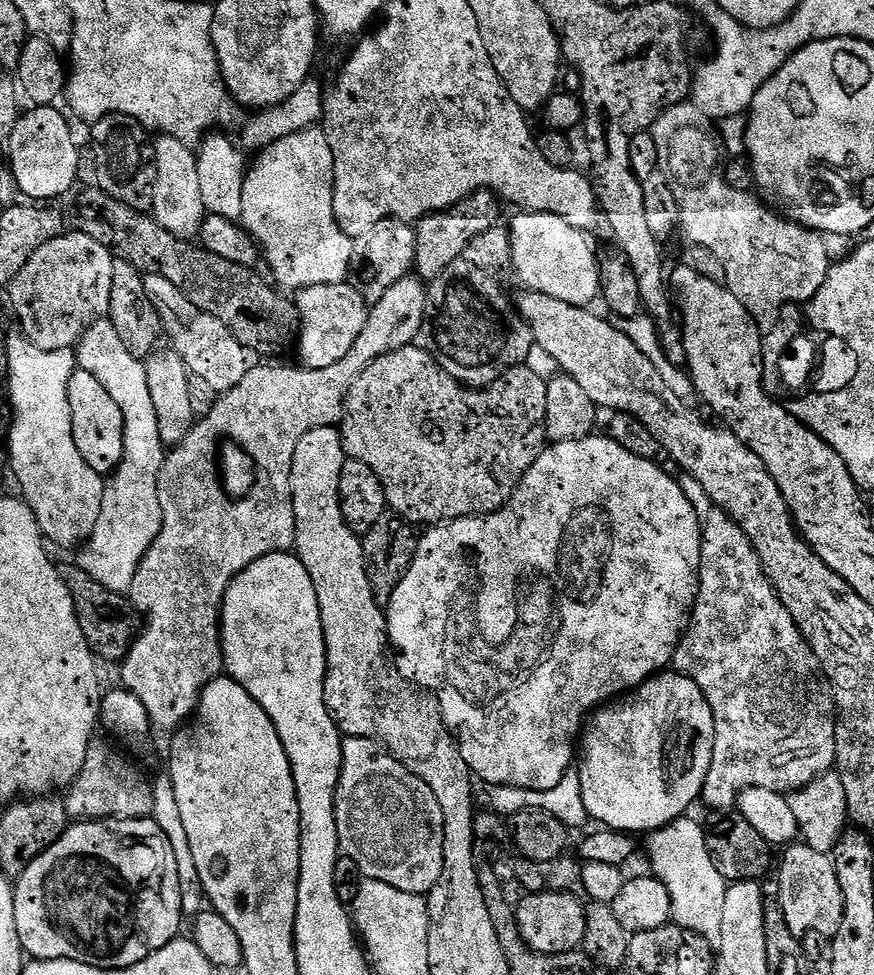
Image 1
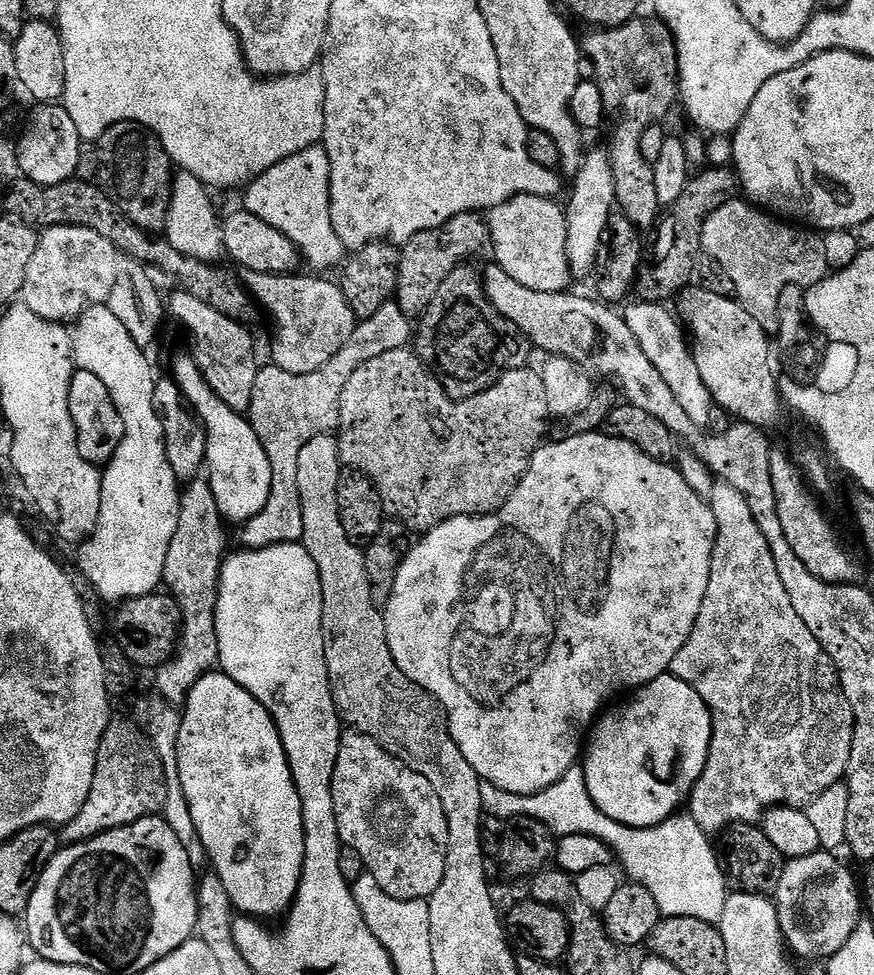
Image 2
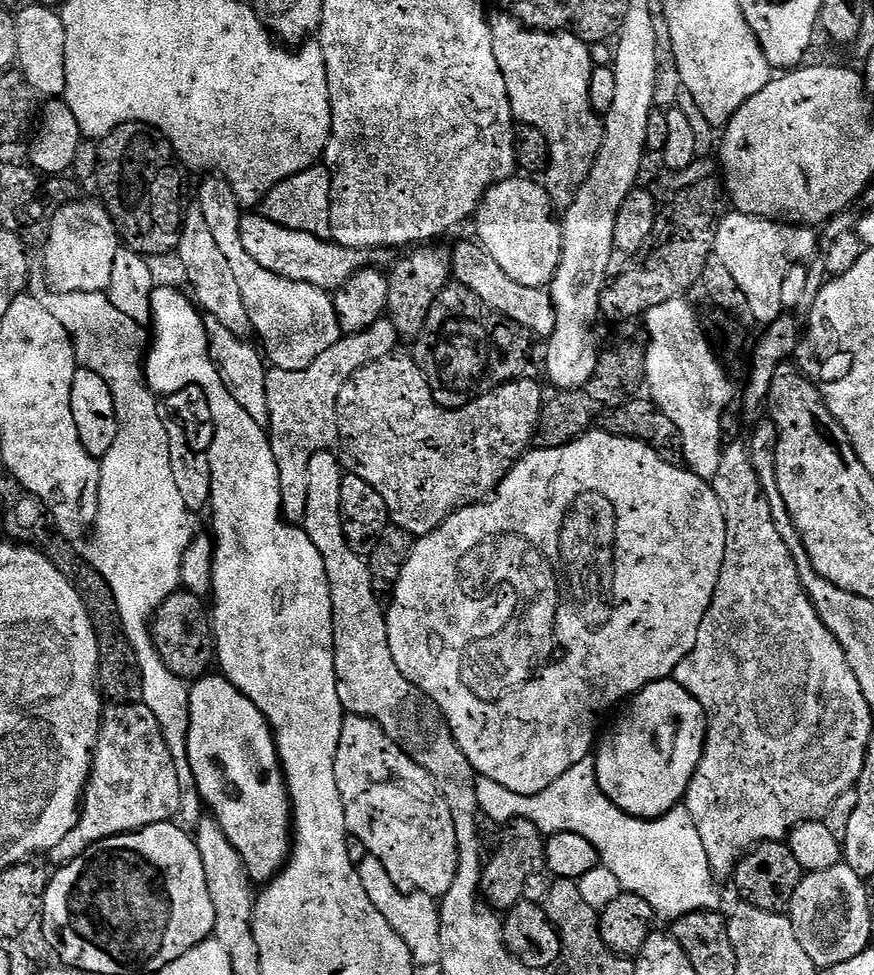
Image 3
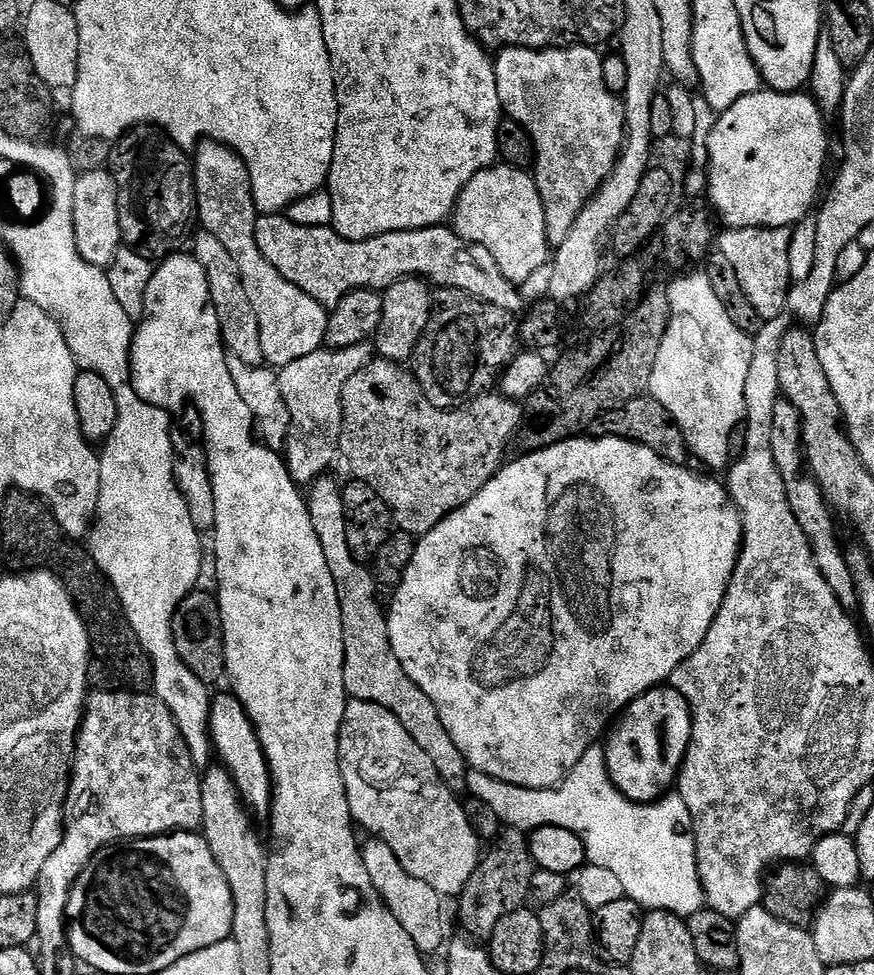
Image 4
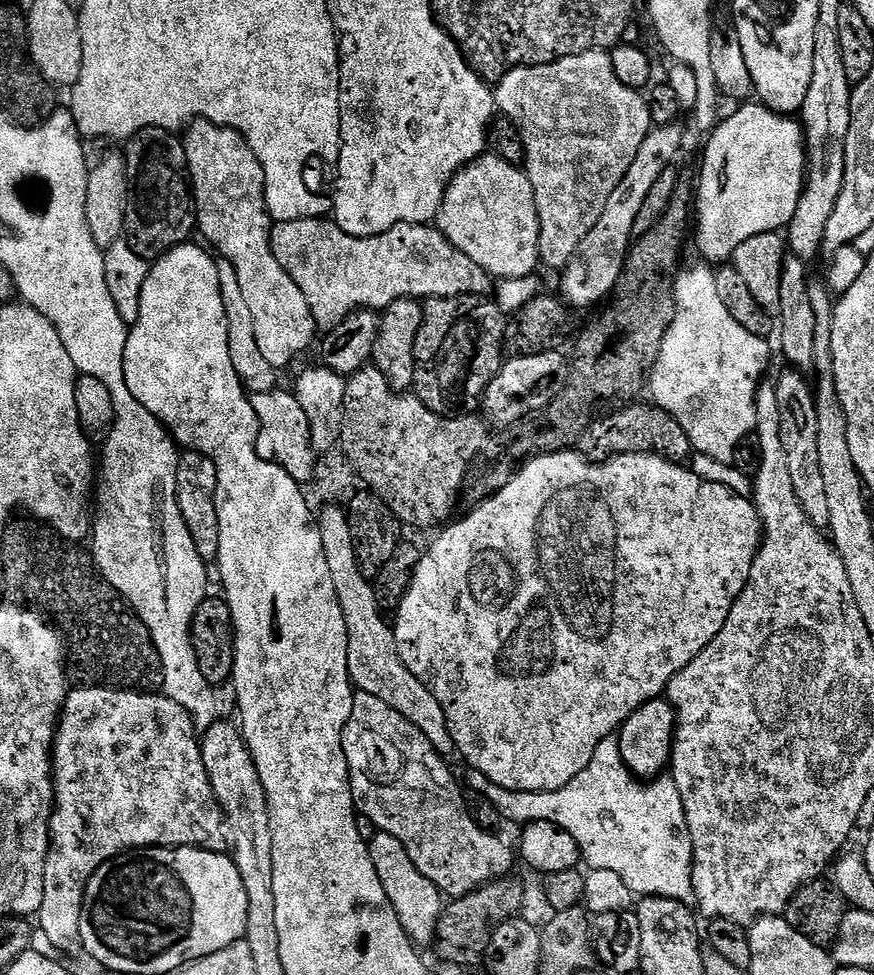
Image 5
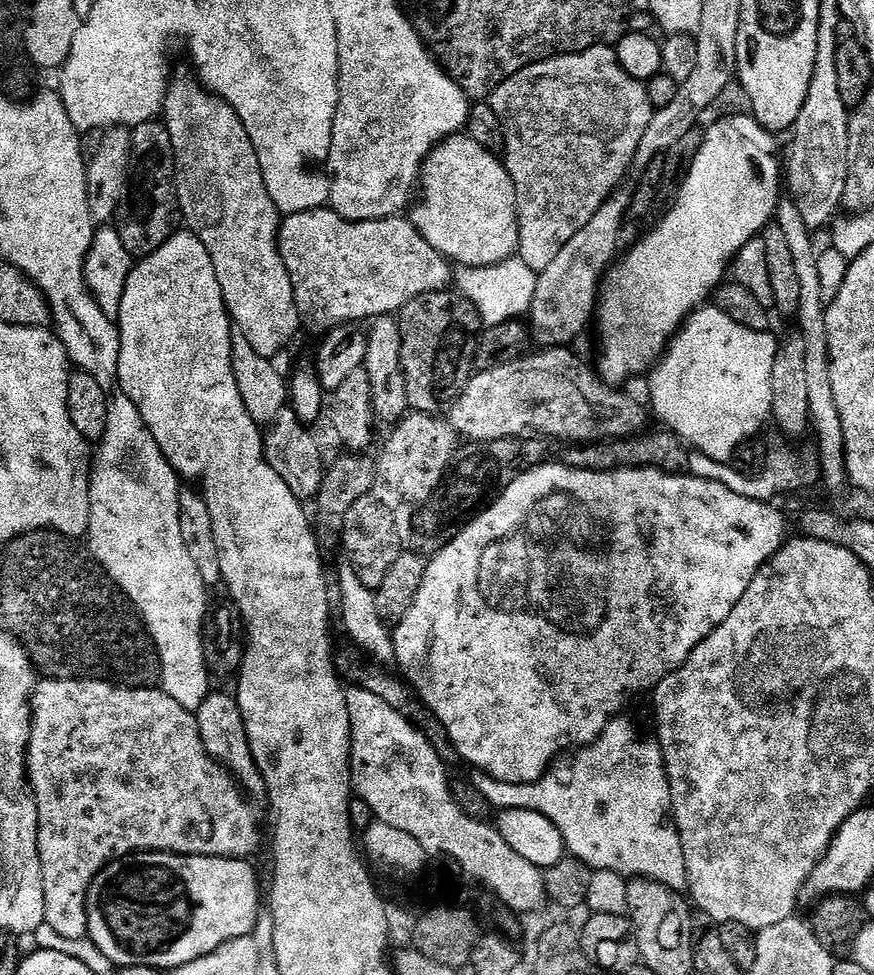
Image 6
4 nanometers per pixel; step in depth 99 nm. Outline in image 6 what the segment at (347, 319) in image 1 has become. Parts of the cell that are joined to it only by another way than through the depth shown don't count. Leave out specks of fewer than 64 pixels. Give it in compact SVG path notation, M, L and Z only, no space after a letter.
M195 75L192 76L180 76L177 80L175 77L169 83L168 100L164 103L162 113L163 123L167 124L170 138L174 142L178 176L186 193L186 216L192 219L191 227L195 235L200 237L214 262L224 291L224 301L235 323L245 328L241 329L258 354L275 358L287 349L284 347L295 338L296 331L302 328L292 276L280 254L282 213L270 198L264 167L260 164L260 156L256 153L242 118L227 101L209 92Z

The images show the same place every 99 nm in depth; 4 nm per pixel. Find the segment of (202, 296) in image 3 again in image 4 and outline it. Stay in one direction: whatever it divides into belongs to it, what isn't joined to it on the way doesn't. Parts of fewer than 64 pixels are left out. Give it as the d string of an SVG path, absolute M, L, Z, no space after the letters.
M201 231L199 235L194 255L198 262L202 262L202 270L206 270L206 282L210 282L210 298L218 314L224 347L231 355L242 358L246 366L259 368L265 363L262 354L262 330L258 322L258 314L254 314L254 306L250 306L250 298L246 294L246 286L238 270L238 262L234 262L230 250L222 246L222 242L215 234Z

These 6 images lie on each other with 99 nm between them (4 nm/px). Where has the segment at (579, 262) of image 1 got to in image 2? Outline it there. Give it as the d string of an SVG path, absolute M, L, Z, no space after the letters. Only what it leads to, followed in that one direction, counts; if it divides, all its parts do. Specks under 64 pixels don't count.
M515 196L486 216L490 244L496 247L495 263L530 290L562 292L574 280L568 265L568 218L565 209L556 203L547 196Z

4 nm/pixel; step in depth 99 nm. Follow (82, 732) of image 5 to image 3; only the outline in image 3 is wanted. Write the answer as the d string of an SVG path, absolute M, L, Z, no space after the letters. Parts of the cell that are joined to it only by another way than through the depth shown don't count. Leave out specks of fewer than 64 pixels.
M116 702L105 707L100 740L92 758L92 772L84 788L80 821L50 853L53 865L69 864L90 846L123 832L167 824L180 815L182 790L172 751L158 726L158 718L142 702Z

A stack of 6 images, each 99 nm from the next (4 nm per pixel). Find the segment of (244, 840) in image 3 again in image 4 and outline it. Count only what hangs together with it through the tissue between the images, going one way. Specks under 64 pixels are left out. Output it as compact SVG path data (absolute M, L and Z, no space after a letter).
M234 694L228 696L212 696L212 709L208 719L208 735L212 741L215 755L220 755L219 763L231 774L236 789L245 805L253 813L267 813L274 799L272 787L272 771L268 769L268 759L262 750L262 742L258 738L252 719L246 714L242 702Z

